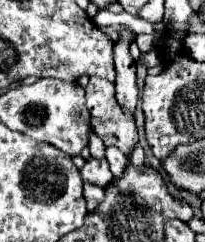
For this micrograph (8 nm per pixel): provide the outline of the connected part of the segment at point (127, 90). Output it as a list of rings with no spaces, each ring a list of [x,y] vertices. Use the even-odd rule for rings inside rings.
[[[124,31],[120,41],[114,47],[114,65],[116,65],[116,101],[118,105],[126,111],[134,115],[134,109],[138,105],[138,87],[136,87],[136,65],[130,59],[128,47],[130,47],[132,35],[130,31]]]

